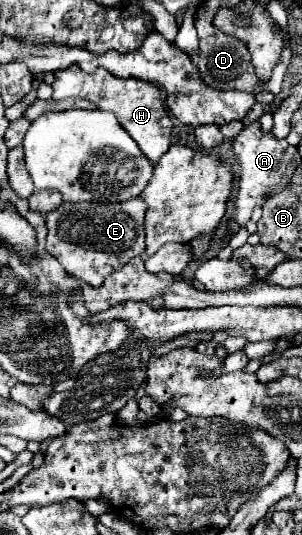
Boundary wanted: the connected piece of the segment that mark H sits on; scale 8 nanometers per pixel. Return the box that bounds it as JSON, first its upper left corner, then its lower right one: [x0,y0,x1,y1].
[53,67,173,163]

